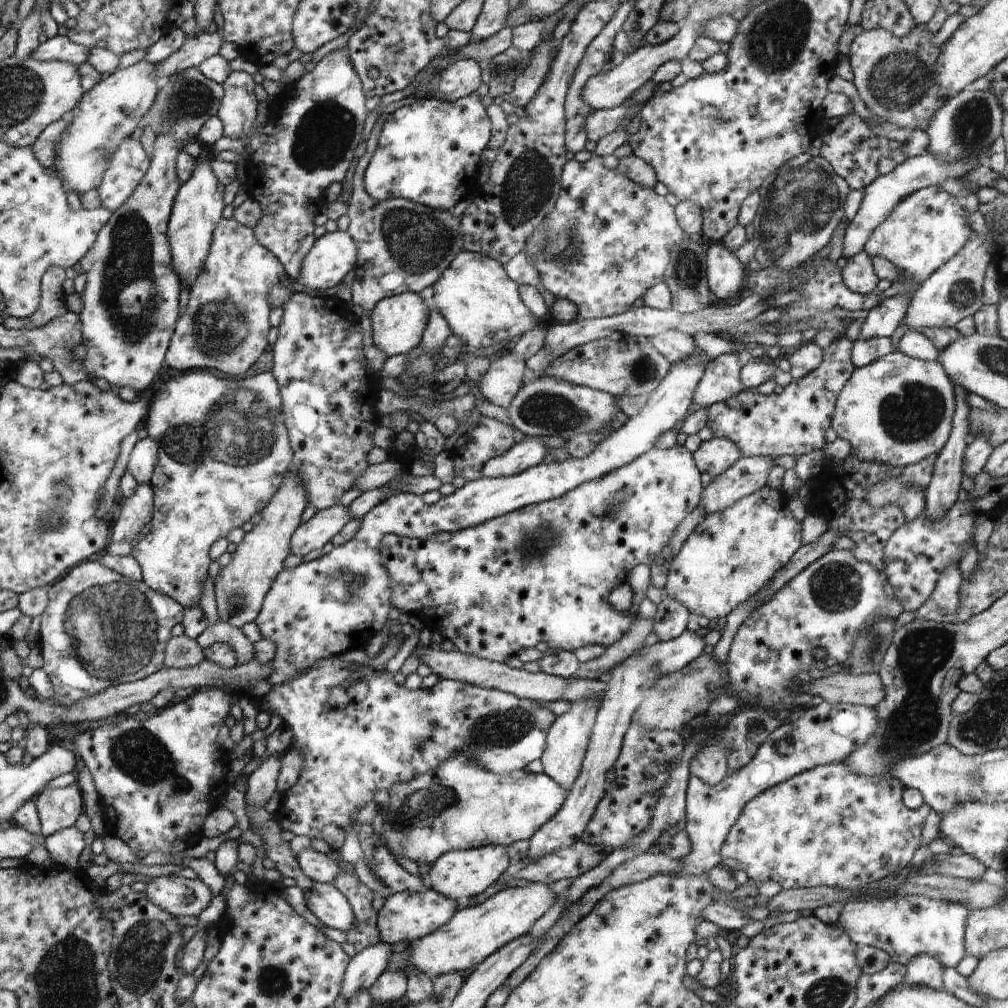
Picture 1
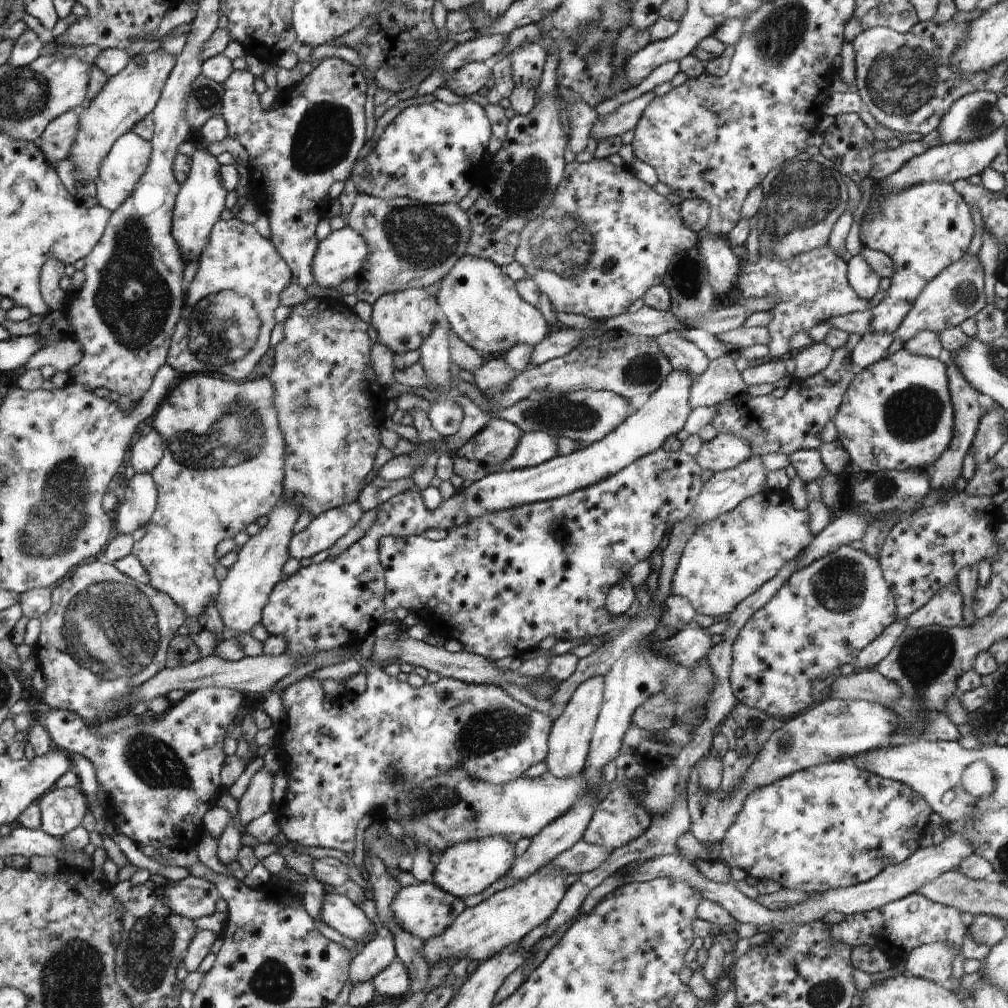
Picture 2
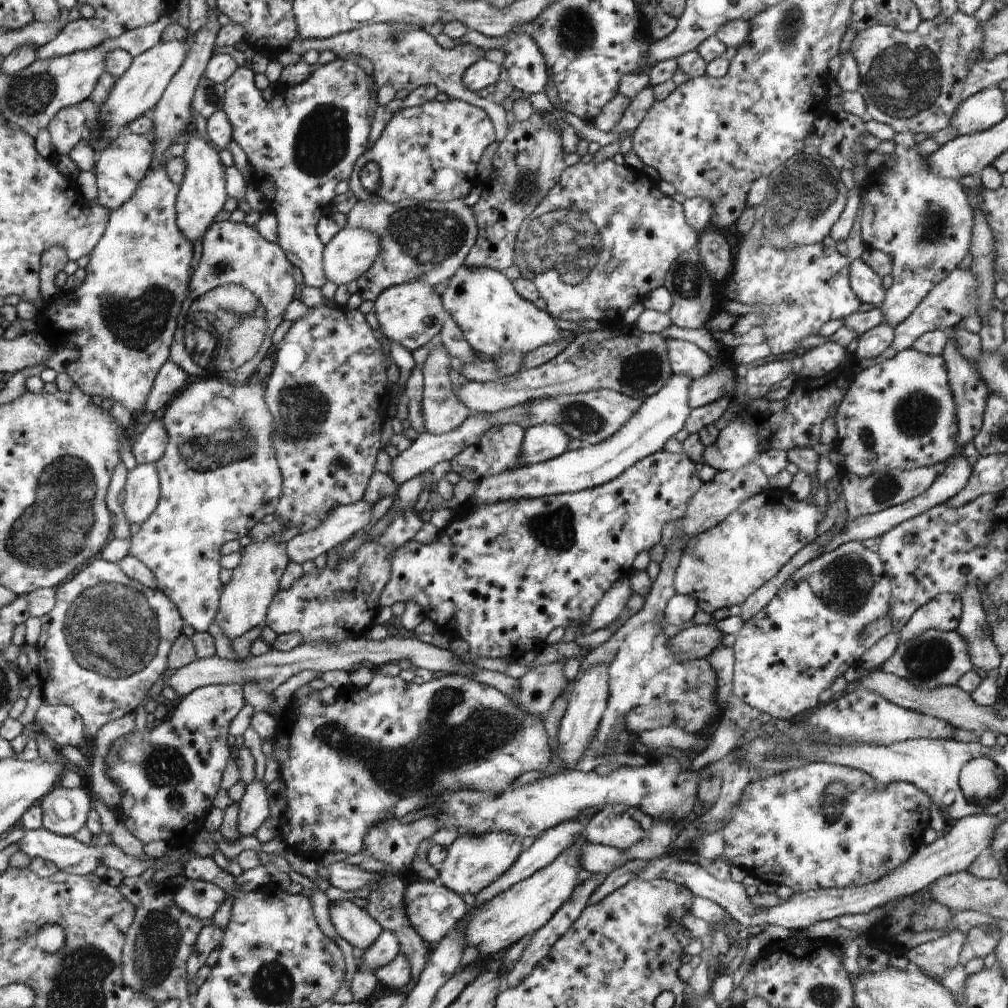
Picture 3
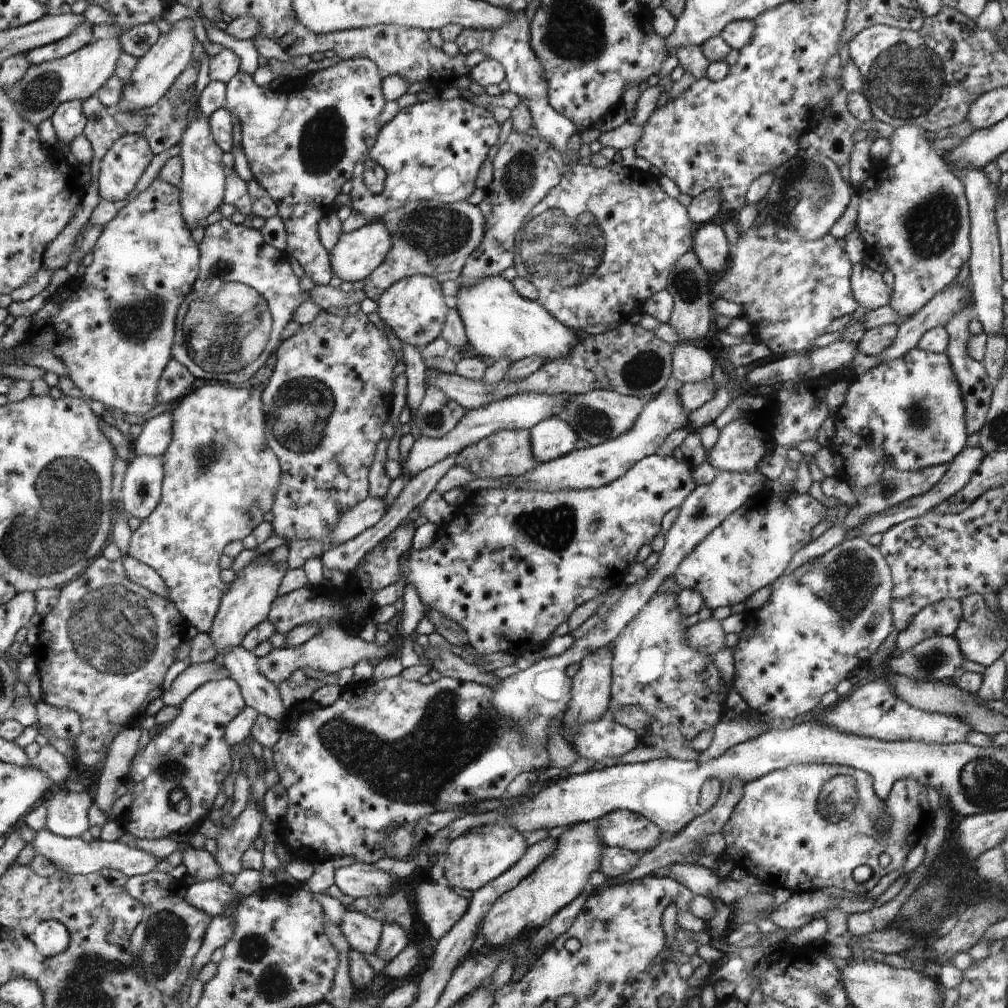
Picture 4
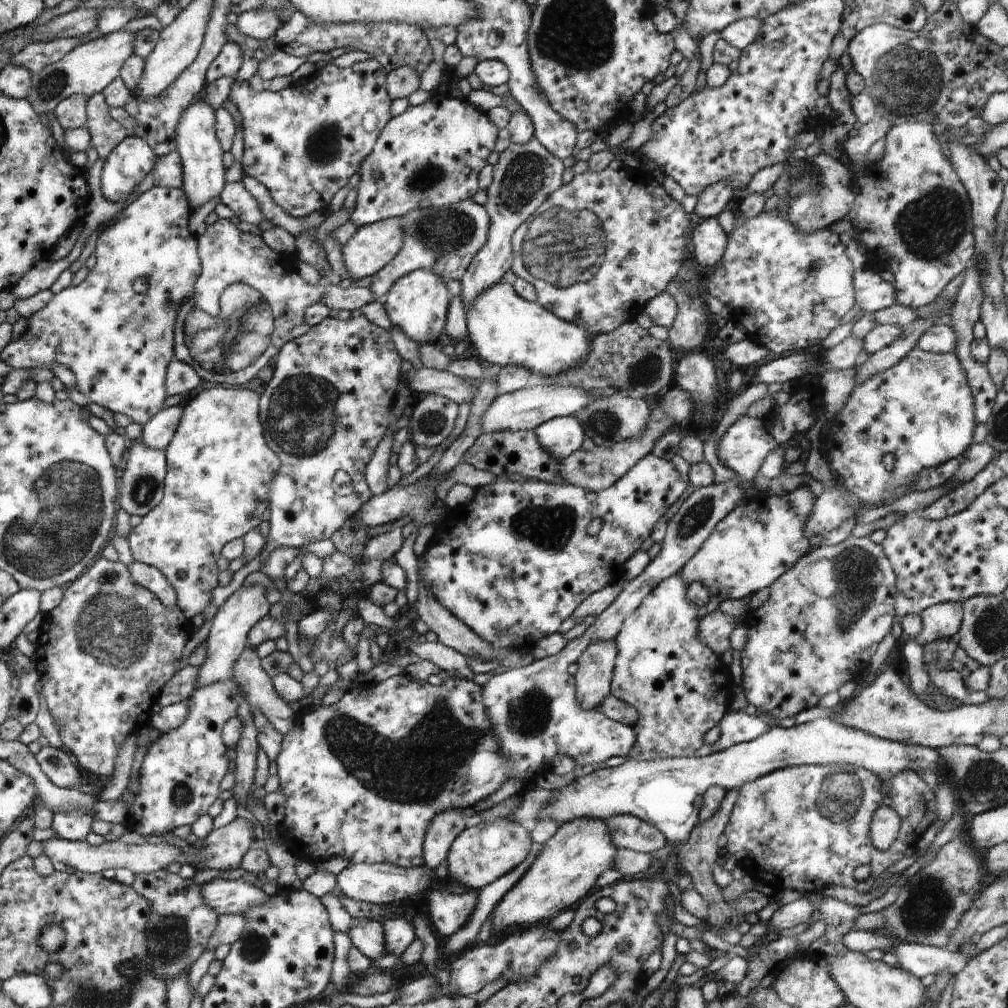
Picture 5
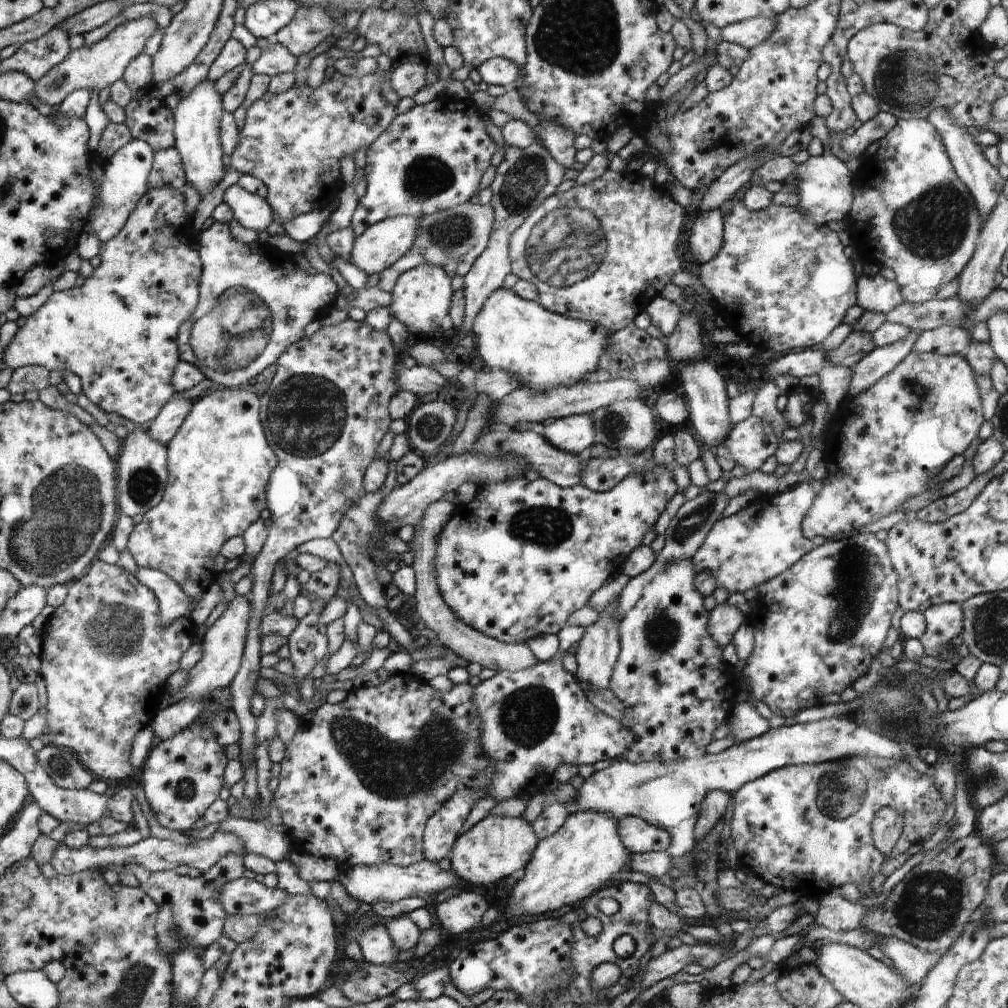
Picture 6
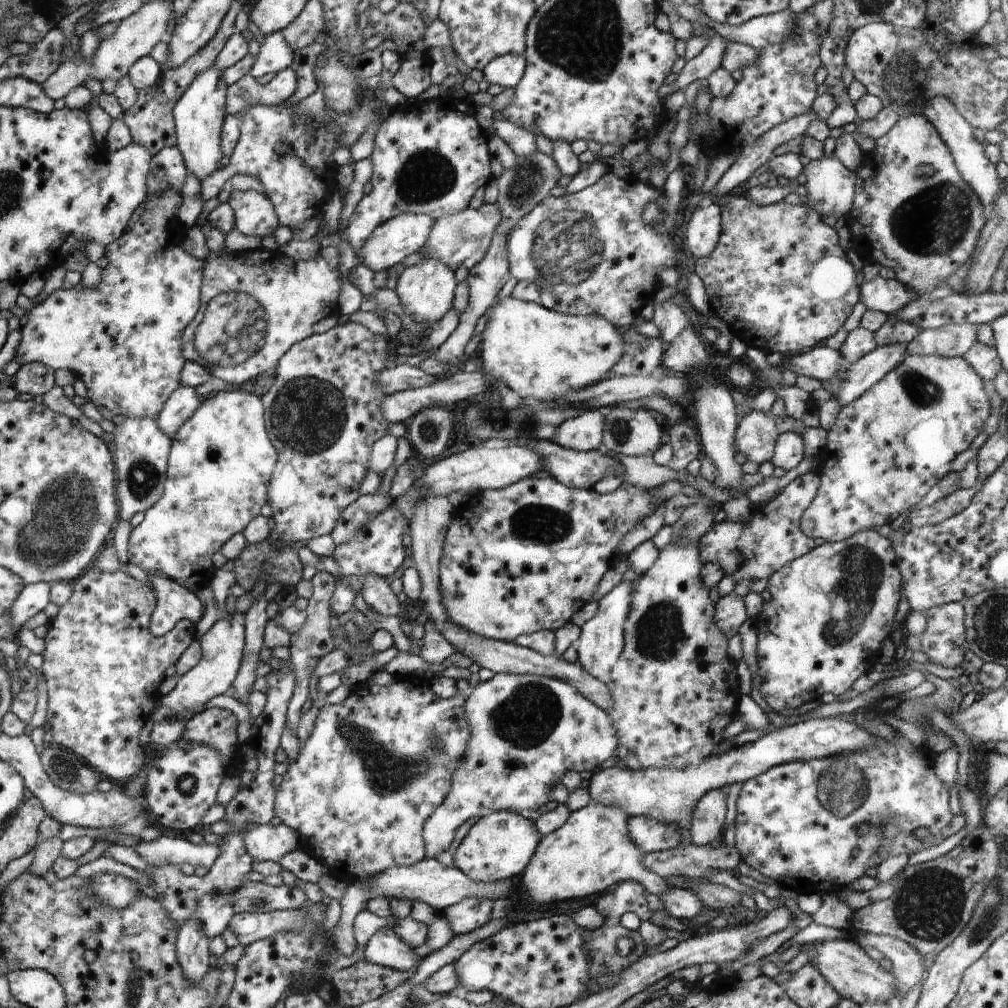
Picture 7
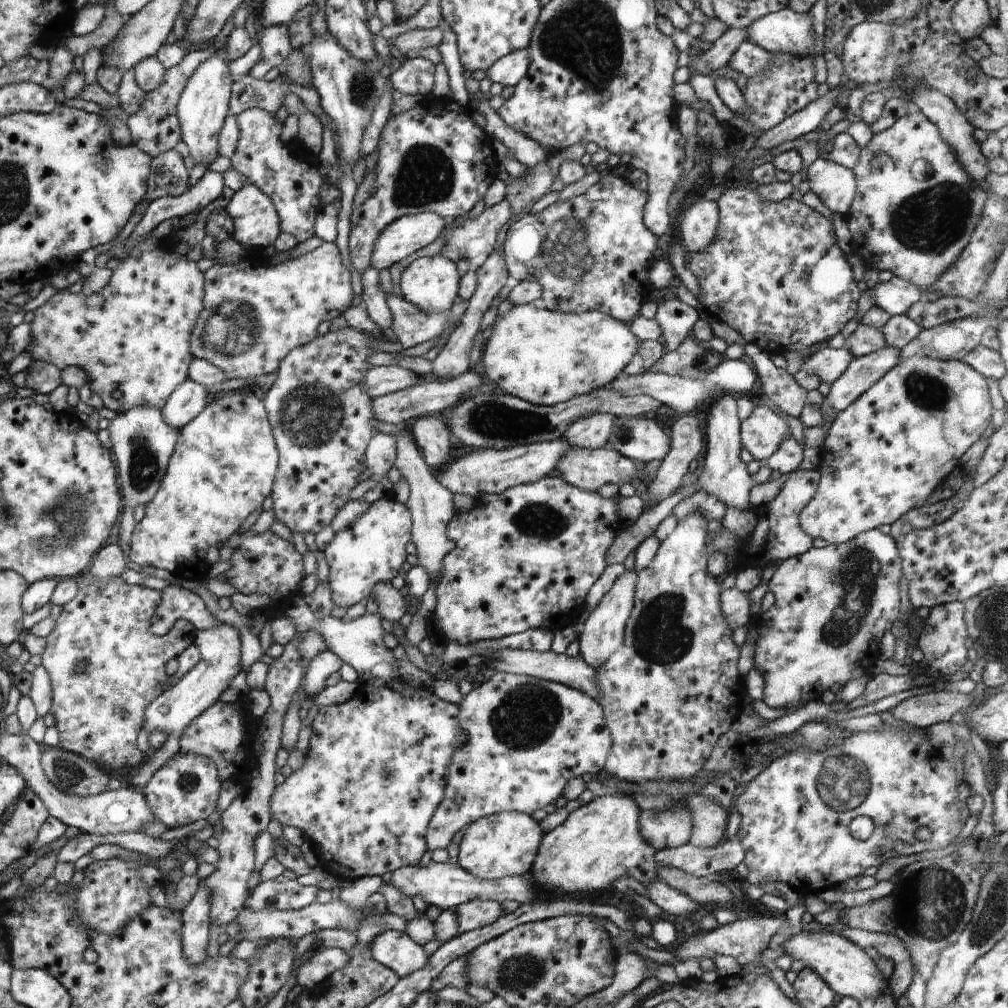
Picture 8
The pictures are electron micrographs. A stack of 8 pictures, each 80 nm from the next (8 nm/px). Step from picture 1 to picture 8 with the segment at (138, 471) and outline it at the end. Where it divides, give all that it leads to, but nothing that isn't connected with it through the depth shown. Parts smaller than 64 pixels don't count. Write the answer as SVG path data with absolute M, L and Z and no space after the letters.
M188 378L176 388L161 412L170 426L180 430L204 410L211 397L206 386Z

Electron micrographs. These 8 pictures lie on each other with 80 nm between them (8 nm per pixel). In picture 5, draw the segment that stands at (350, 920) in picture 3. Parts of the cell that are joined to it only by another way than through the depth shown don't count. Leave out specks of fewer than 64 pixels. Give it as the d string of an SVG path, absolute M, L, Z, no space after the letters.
M352 919L349 935L353 946L372 962L386 954L384 925L376 919Z

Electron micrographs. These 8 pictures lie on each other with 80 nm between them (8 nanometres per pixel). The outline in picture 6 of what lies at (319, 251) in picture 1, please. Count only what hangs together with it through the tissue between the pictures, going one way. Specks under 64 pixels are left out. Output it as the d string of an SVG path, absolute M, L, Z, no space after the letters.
M398 215L381 220L380 223L368 227L360 236L354 239L350 262L354 263L362 272L368 274L380 274L386 268L392 267L398 259L402 259L418 240L421 221L417 217Z

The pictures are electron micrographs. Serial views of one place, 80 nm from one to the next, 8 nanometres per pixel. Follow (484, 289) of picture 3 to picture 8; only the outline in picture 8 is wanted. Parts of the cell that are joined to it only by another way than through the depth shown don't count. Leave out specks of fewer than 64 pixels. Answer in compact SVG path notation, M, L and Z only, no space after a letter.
M533 303L512 305L509 312L498 315L492 335L484 341L481 359L484 372L498 384L498 391L518 396L537 405L555 405L608 386L626 368L638 348L639 339L627 323L600 311L563 313L537 308Z

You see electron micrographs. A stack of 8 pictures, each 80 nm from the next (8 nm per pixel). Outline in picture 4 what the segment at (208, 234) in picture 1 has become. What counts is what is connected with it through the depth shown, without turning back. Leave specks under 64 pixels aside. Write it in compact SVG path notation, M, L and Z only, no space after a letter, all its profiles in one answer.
M194 119L189 121L179 143L182 151L183 172L181 175L181 208L185 224L190 230L200 227L202 222L216 212L222 205L224 197L224 168L222 168L222 150L212 136L212 128L208 119Z

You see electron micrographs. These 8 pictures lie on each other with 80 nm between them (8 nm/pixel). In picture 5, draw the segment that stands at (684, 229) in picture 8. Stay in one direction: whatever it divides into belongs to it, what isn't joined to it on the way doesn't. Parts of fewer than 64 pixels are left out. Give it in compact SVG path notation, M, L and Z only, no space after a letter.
M718 217L703 219L693 228L692 242L696 262L702 266L715 266L726 250L728 241Z

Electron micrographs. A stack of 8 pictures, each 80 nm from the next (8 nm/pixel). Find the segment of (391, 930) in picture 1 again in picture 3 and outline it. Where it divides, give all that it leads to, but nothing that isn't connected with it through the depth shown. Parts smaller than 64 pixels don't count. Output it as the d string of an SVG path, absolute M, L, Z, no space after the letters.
M426 880L408 883L406 892L404 892L404 902L406 902L406 916L410 924L414 926L414 931L428 946L441 943L468 914L468 906L456 892L452 892L450 888L439 883Z

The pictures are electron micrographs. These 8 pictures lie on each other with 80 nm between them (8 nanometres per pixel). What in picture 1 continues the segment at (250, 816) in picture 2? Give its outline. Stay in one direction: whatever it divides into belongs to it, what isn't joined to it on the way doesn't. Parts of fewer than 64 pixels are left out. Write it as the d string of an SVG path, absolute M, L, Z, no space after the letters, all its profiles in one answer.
M276 753L264 760L247 779L244 794L247 806L264 806L277 791L278 774L280 774L282 753Z

